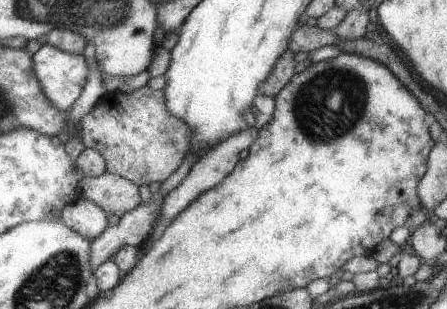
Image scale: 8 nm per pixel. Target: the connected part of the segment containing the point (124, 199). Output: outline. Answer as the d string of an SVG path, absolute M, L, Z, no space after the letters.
M108 172L95 178L83 176L77 188L77 198L93 201L106 215L117 217L141 203L137 186Z

